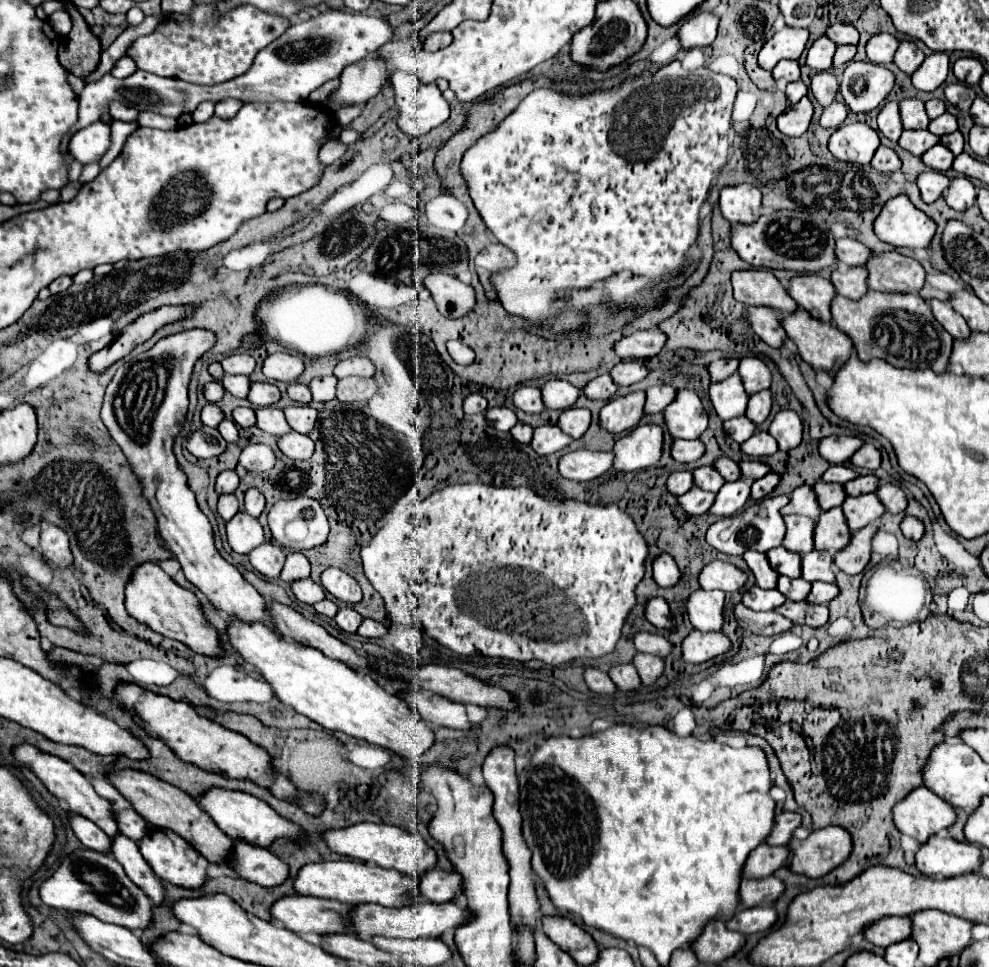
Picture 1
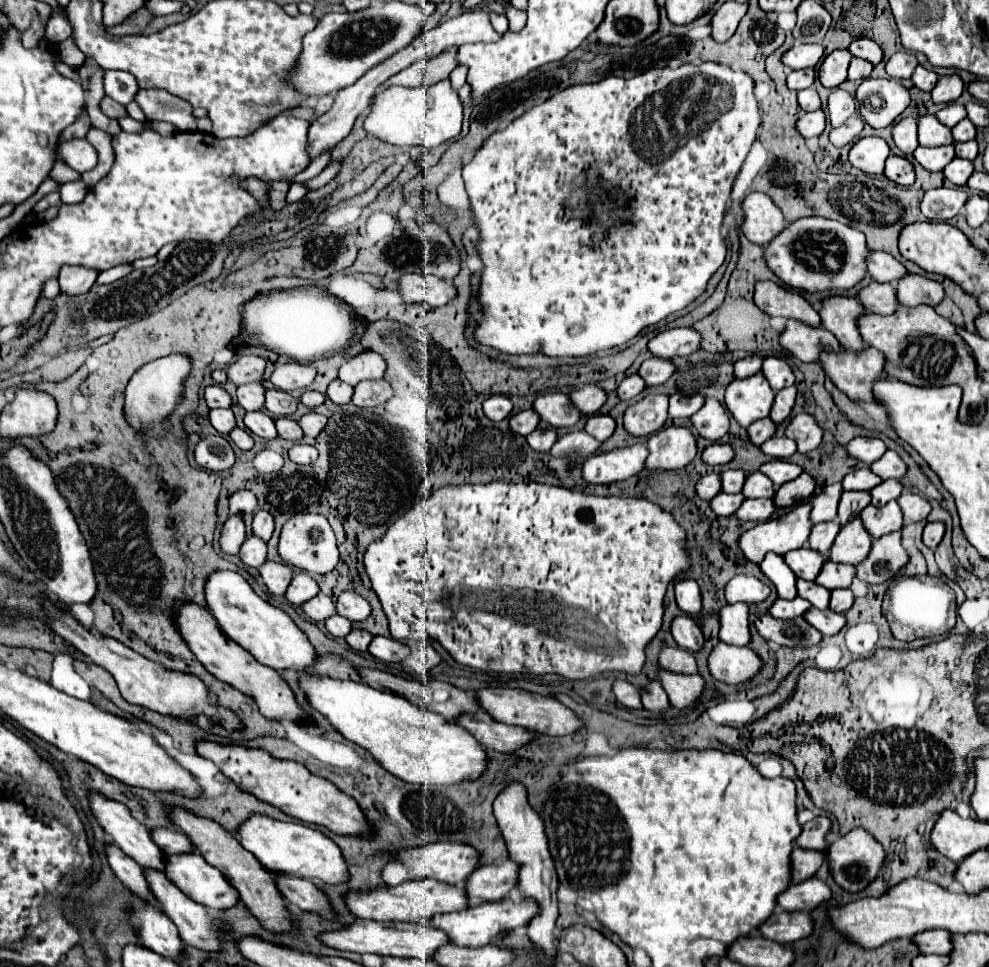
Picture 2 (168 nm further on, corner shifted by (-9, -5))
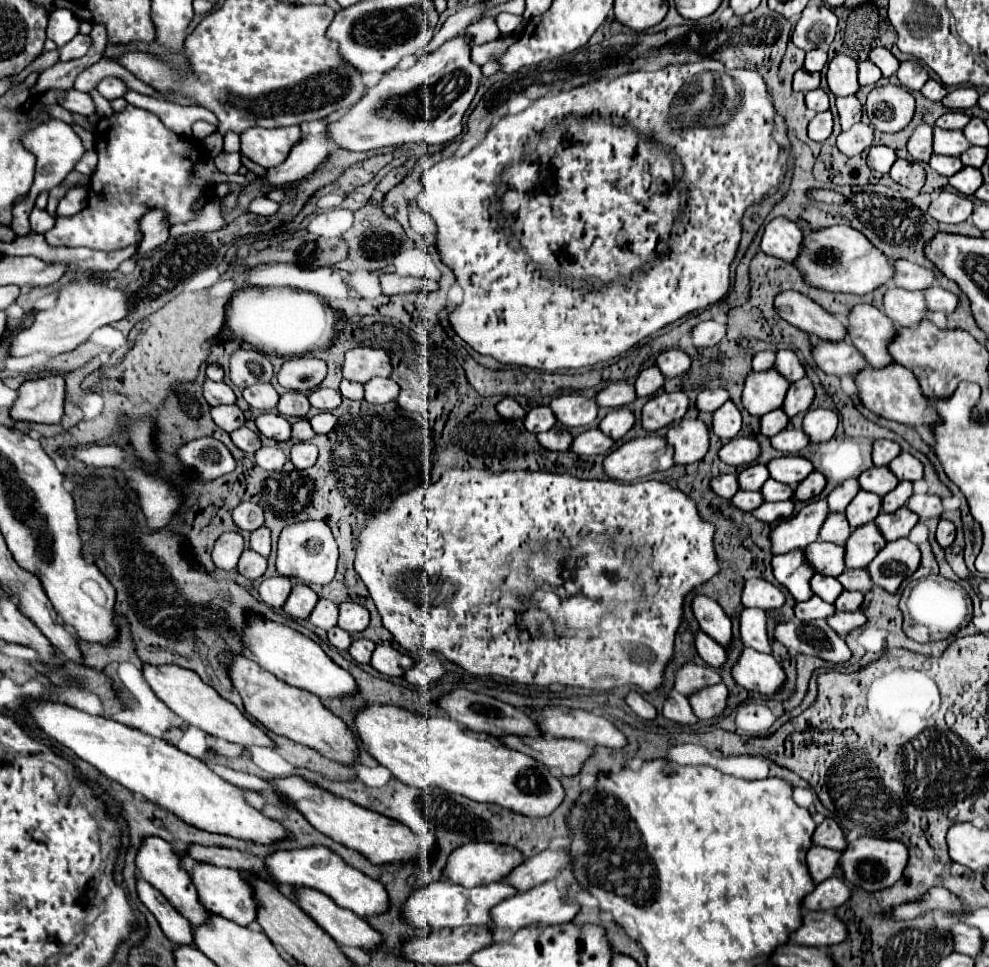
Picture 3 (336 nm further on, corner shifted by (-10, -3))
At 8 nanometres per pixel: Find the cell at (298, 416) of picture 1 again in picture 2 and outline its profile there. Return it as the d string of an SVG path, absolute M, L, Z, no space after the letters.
M307 413L299 419L299 427L303 429L305 437L317 437L321 433L321 429L325 427L327 417L325 415L317 415L317 413Z

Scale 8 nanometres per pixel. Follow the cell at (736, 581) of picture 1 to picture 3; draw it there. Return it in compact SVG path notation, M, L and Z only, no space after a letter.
M750 579L746 581L742 591L744 607L758 607L770 611L770 609L780 609L784 601L786 601L784 593L766 579Z

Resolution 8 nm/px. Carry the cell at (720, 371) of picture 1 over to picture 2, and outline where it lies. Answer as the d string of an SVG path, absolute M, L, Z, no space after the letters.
M749 355L749 357L745 357L745 359L739 359L739 361L735 361L735 365L733 365L733 375L735 375L735 379L745 379L745 377L751 377L751 375L755 375L755 373L759 373L761 371L761 357L757 357L757 355Z

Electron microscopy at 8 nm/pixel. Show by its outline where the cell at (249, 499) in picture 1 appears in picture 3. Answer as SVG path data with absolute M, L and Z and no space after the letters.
M260 527L258 531L252 531L250 549L260 553L262 557L270 555L270 531L268 531L268 527Z

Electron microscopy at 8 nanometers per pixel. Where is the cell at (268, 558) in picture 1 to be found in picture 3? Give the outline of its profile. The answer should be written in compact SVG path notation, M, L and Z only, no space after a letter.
M282 575L264 579L262 585L260 585L260 589L258 589L260 599L262 599L268 607L272 607L272 609L280 609L280 607L286 603L290 591L292 591L290 579L282 577Z

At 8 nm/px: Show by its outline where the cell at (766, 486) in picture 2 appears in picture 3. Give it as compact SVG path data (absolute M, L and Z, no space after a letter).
M768 479L762 487L762 495L766 501L788 501L794 497L794 489L786 483L778 483L774 479Z

